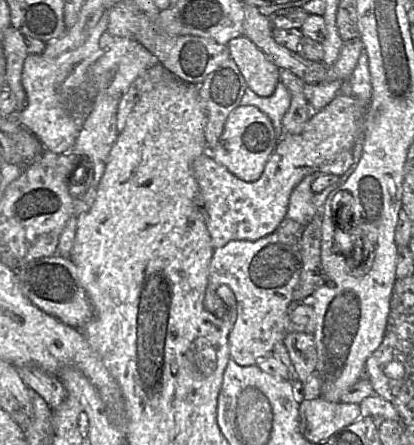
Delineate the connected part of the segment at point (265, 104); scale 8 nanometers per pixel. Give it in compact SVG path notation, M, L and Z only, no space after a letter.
M279 83L274 93L268 97L259 96L247 87L241 99L241 105L255 106L270 118L278 142L283 137L282 119L290 104L291 94L282 83Z

